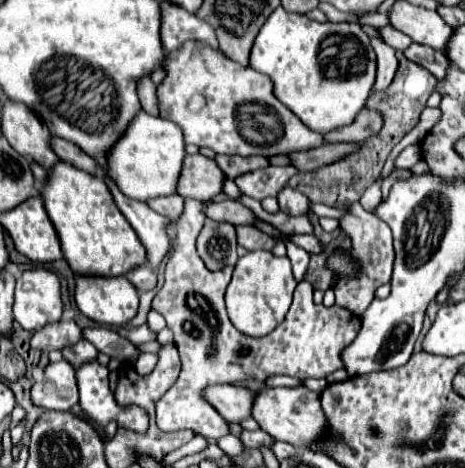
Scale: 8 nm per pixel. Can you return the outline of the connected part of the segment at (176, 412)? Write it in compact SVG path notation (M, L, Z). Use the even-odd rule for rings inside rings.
M185 199L187 209L175 223L177 237L173 241L175 253L171 255L164 272L164 283L152 300L151 307L159 311L167 327L175 335L175 345L181 355L181 375L175 385L157 403L157 425L163 431L193 429L207 439L219 439L229 435L229 423L203 399L203 391L209 385L231 385L237 381L267 381L273 375L291 375L297 379L327 377L329 373L343 369L343 347L355 341L361 319L351 311L331 305L315 305L311 283L301 281L293 295L293 305L283 323L263 339L243 335L229 323L225 311L225 289L229 285L233 267L209 271L195 251L195 239L205 223L205 203L197 199Z

